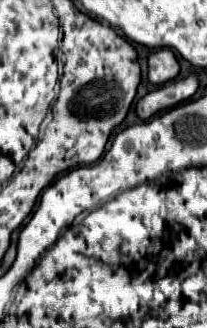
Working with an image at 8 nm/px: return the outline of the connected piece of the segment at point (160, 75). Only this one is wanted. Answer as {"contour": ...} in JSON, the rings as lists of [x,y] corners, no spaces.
{"contour":[[[159,49],[149,55],[149,81],[163,85],[179,75],[179,61],[171,49]]]}

